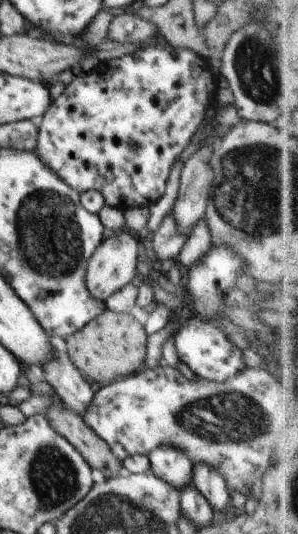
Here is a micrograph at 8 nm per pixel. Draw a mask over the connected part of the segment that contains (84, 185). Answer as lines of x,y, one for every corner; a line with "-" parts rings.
159,33
150,34
150,37
154,40
154,44
148,44
147,40
133,54
126,54
126,56
111,60
110,62
101,61
94,69
85,72
82,77
74,75
70,85
65,86
64,92
50,103
48,110
44,113
42,124
40,124
38,131
37,145
34,150
38,154
38,158
52,172
56,172
70,188
74,188
78,192
98,190
104,197
106,205
120,210
134,208
134,206
149,207
150,204
158,202
158,199
164,196
168,177
170,172
172,172
172,165
175,161
179,160
183,150
190,145
192,137
196,134
205,118
208,106
216,100
217,92
223,84
221,74
215,73
212,70
206,57
202,57
200,54
190,50
190,48
176,48
176,46
172,46

